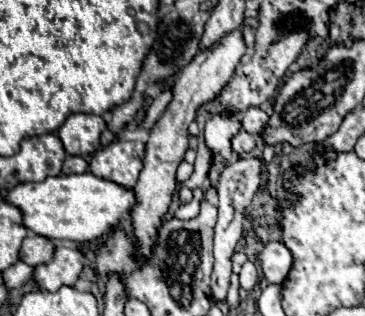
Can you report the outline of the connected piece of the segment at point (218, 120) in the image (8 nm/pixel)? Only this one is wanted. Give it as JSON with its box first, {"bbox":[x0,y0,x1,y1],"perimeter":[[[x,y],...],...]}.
{"bbox":[204,114,240,160],"perimeter":[[[218,114],[206,122],[206,128],[204,128],[206,146],[212,150],[212,154],[222,154],[226,160],[230,160],[232,156],[230,138],[238,130],[240,130],[240,124],[234,122],[230,114]]]}

